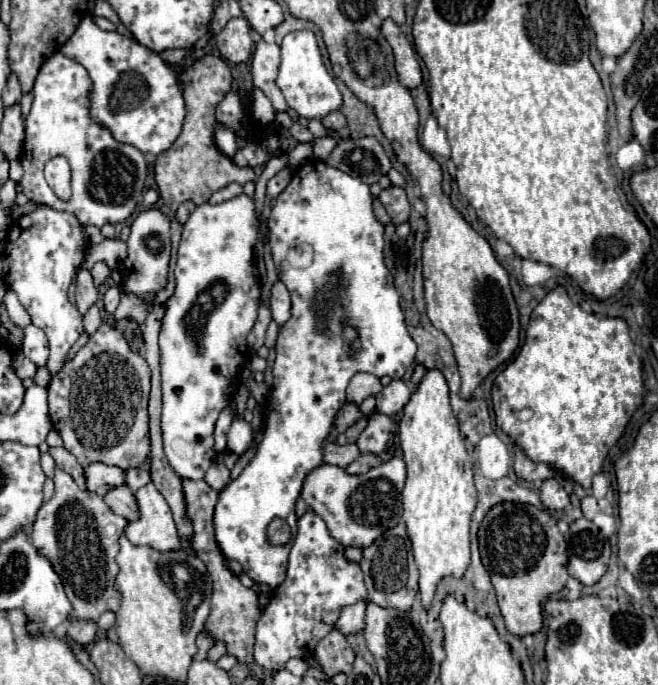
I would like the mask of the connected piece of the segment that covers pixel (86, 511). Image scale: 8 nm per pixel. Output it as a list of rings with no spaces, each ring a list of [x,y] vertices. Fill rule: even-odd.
[[[55,470],[53,482],[55,496],[39,508],[31,528],[31,540],[35,548],[55,564],[55,572],[59,572],[73,604],[71,618],[99,620],[103,610],[117,612],[121,606],[121,594],[115,588],[115,576],[119,572],[115,556],[119,552],[119,538],[129,522],[127,518],[117,516],[95,492],[79,490],[63,470]]]

